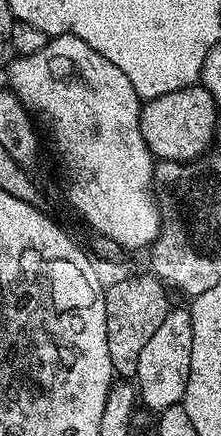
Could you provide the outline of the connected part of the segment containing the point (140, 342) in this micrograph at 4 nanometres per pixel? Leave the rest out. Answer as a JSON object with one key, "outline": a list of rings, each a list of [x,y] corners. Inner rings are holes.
{"outline":[[[123,277],[108,284],[105,289],[105,319],[107,320],[107,342],[112,370],[123,377],[134,378],[138,359],[145,343],[156,334],[169,310],[168,290],[158,277]],[[167,292],[167,293],[166,293]]]}

